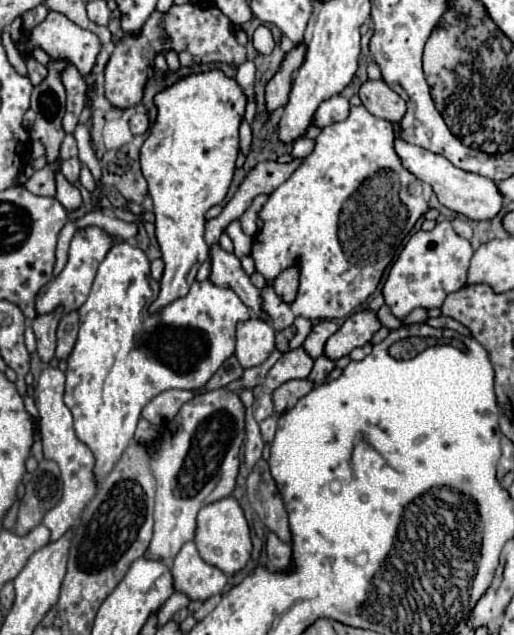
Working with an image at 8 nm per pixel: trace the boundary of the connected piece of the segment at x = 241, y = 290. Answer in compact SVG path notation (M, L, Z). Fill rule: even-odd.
M215 243L209 249L209 259L211 259L209 281L219 287L233 289L239 295L239 299L255 311L255 315L267 319L267 315L261 309L261 291L257 287L253 287L253 283L249 281L249 275L241 269L239 257L223 251L219 247L219 243Z

